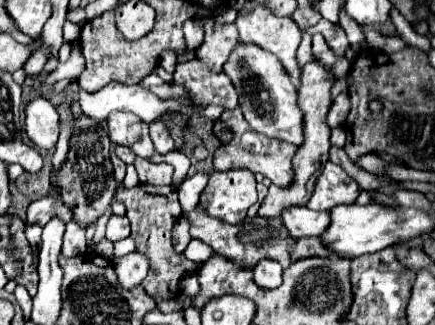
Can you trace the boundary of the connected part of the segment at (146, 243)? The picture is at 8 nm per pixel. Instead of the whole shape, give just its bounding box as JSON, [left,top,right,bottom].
[117,184,197,298]

